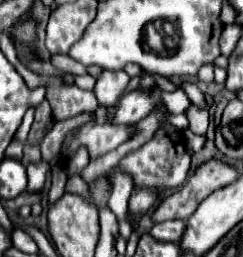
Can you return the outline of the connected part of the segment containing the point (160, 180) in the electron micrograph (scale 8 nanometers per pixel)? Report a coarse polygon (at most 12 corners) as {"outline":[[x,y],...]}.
{"outline":[[162,125],[120,165],[134,185],[174,189],[190,169],[186,137]]}

